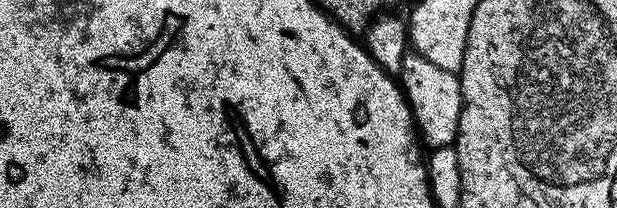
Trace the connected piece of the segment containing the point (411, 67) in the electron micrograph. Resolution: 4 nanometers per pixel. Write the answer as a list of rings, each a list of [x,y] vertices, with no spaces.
[[[410,50],[405,53],[401,63],[399,83],[409,101],[409,111],[413,114],[420,139],[426,145],[429,143],[430,149],[454,147],[459,130],[459,114],[463,106],[460,75],[443,70],[440,66],[427,62],[427,58],[423,58],[418,52]]]

